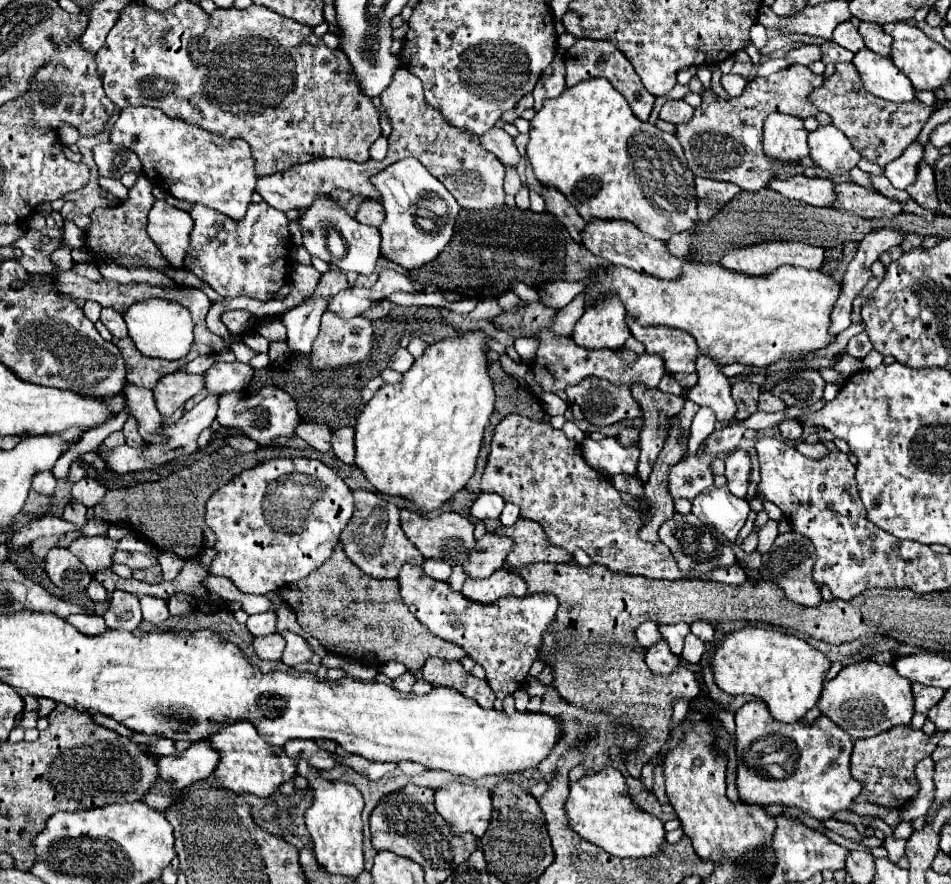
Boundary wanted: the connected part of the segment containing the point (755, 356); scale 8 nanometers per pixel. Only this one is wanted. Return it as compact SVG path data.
M684 259L684 273L676 281L660 281L658 277L636 273L626 267L596 269L596 273L588 273L586 281L588 283L582 289L586 307L596 303L600 297L614 295L626 307L628 317L642 325L664 325L688 331L696 339L700 353L712 357L720 365L742 363L764 367L780 359L798 359L834 341L828 333L828 325L832 307L840 293L840 285L822 271L782 265L780 269L774 269L770 277L746 277L744 273L724 269L720 263L700 265L696 261Z

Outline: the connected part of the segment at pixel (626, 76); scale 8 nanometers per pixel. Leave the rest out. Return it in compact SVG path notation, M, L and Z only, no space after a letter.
M576 39L576 43L566 51L566 85L572 87L572 85L576 85L584 79L590 79L590 77L608 79L626 97L626 101L630 103L634 115L640 117L642 121L648 121L648 115L651 114L655 97L644 89L640 77L632 69L632 63L618 49L614 49L614 45L610 41Z

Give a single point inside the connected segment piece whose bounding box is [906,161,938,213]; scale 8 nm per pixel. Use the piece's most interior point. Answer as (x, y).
(923, 190)

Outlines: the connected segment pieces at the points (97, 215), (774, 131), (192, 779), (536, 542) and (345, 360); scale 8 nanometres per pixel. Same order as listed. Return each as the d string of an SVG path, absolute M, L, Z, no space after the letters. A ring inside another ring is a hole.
M144 173L138 175L134 187L130 189L130 197L128 201L122 201L118 207L104 207L104 209L96 209L90 219L90 227L86 231L86 247L98 255L98 257L138 257L142 259L142 263L146 267L166 267L168 263L162 259L160 249L152 243L152 239L148 237L146 225L148 225L148 211L154 203L152 197L152 181L148 181L148 177L144 177Z
M772 113L764 121L764 153L780 161L808 157L808 131L800 117Z
M196 741L188 749L178 751L174 755L158 757L158 761L156 761L156 765L158 765L158 777L152 783L152 789L148 789L148 793L142 797L142 801L148 807L152 807L152 809L156 809L160 813L166 813L168 805L172 805L172 801L176 801L178 793L182 789L188 789L192 783L196 783L196 781L200 781L204 777L210 777L212 771L214 771L214 767L216 767L216 763L218 763L216 751L208 743L204 743L204 741Z
M518 519L512 527L500 527L496 533L508 535L514 539L514 549L508 555L512 567L524 567L532 563L572 563L574 557L564 553L560 547L548 545L544 529L530 519Z
M324 311L321 318L320 332L315 339L310 353L310 365L314 369L346 369L362 359L368 357L372 349L372 323L363 316L350 319L344 323L342 319L332 311Z

